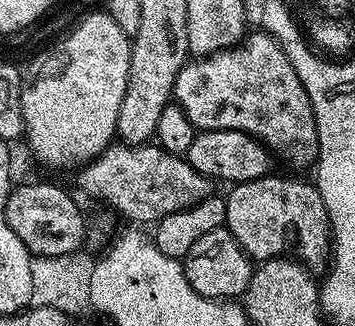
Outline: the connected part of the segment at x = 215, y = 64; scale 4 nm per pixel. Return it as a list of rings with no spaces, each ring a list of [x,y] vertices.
[[[262,29],[252,30],[243,36],[242,43],[227,47],[212,55],[192,58],[177,73],[174,102],[183,110],[185,117],[197,129],[237,129],[254,139],[264,143],[267,150],[279,155],[291,167],[307,167],[319,158],[319,142],[317,141],[317,121],[313,113],[313,105],[309,101],[309,93],[305,93],[305,85],[301,85],[301,77],[297,77],[297,69],[285,57],[285,49]]]

